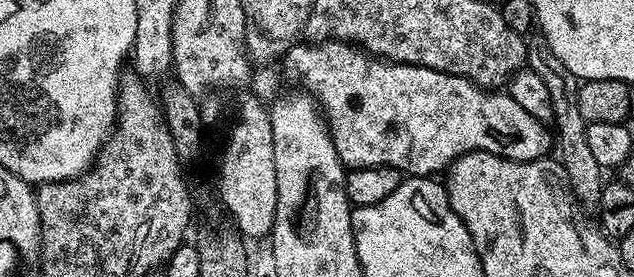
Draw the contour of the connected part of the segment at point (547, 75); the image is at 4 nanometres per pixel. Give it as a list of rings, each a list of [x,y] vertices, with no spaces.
[[[542,50],[530,57],[529,68],[535,71],[537,79],[543,83],[543,88],[547,91],[547,96],[551,99],[551,112],[555,115],[555,128],[557,133],[557,153],[558,159],[563,165],[567,180],[575,191],[575,199],[580,205],[591,204],[598,205],[603,186],[605,183],[605,170],[593,158],[593,153],[589,147],[589,138],[587,137],[586,120],[581,118],[581,110],[577,106],[577,94],[579,93],[580,81],[569,69],[560,66],[553,53],[550,50]]]

